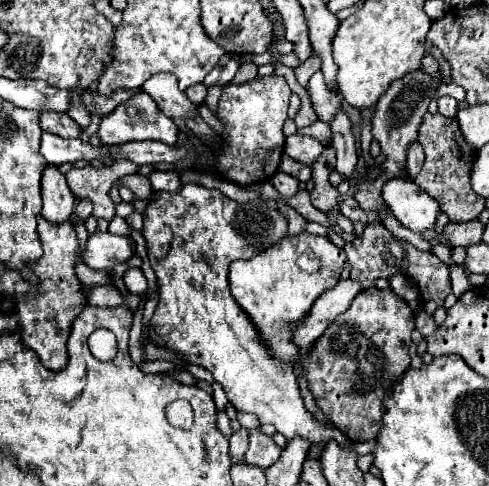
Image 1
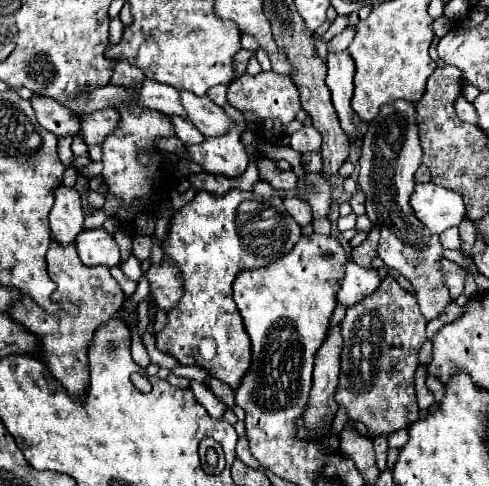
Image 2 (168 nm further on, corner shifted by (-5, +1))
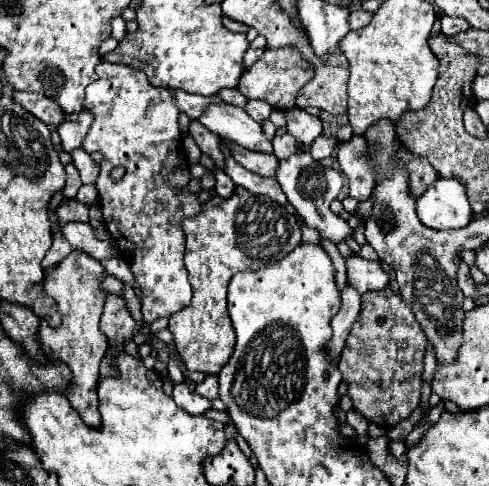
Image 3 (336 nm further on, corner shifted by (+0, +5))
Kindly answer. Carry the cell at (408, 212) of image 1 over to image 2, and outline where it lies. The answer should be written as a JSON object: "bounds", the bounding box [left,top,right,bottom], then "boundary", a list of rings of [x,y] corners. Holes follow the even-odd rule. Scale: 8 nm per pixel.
{"bounds":[411,183,465,235],"boundary":[[[417,183],[411,195],[411,207],[415,217],[433,231],[433,235],[441,235],[445,229],[459,225],[465,217],[461,195],[435,183]]]}

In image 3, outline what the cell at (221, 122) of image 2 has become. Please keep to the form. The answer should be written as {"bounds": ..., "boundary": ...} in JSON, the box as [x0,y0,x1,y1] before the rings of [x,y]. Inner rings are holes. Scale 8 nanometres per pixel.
{"bounds":[198,105,274,153],"boundary":[[[212,105],[204,111],[204,115],[198,119],[206,129],[216,133],[222,139],[228,139],[236,145],[242,145],[252,151],[262,153],[274,153],[272,141],[266,139],[262,125],[254,121],[244,109],[232,107],[232,105]]]}

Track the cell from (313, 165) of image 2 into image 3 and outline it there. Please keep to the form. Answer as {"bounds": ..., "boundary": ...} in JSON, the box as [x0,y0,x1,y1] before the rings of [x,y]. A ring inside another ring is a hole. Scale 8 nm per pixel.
{"bounds":[310,133,336,161],"boundary":[[[322,133],[322,135],[318,135],[316,139],[314,139],[314,143],[310,145],[312,147],[312,157],[316,159],[316,161],[320,161],[320,159],[326,159],[326,157],[330,157],[332,155],[332,151],[334,151],[334,147],[336,147],[336,137],[334,135],[328,135],[328,133]]]}

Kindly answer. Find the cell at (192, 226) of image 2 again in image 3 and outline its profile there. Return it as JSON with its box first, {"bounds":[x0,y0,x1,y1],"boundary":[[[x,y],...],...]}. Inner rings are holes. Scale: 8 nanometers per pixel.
{"bounds":[168,187,302,375],"boundary":[[[236,187],[230,199],[212,197],[204,203],[200,215],[184,219],[186,233],[186,269],[192,285],[192,303],[170,317],[168,329],[174,335],[176,351],[188,371],[202,371],[206,375],[220,373],[234,351],[234,327],[227,309],[227,289],[230,279],[238,271],[256,271],[280,261],[288,255],[302,237],[300,225],[280,203],[252,195],[250,191]]]}

